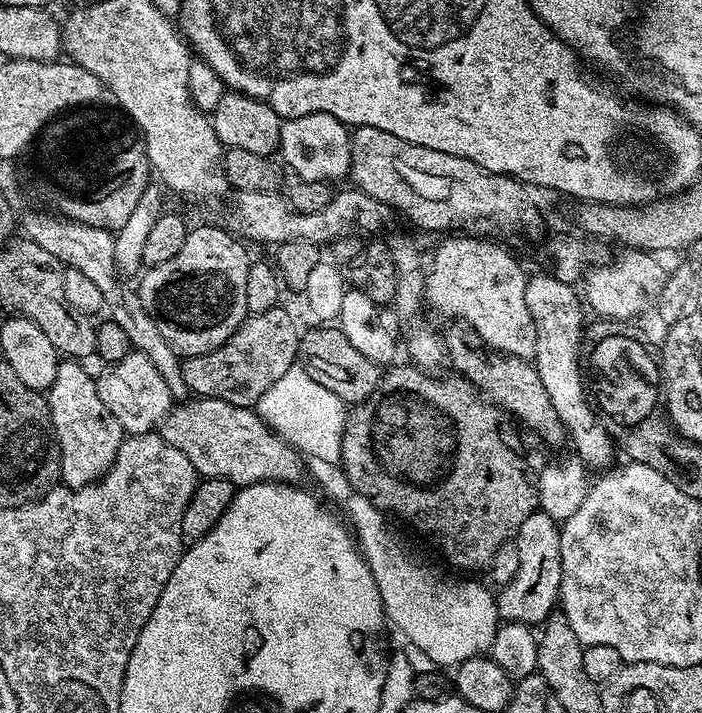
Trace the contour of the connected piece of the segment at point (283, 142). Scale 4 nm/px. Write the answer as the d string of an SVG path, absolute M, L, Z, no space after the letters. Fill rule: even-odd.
M319 112L283 123L280 127L279 155L292 167L292 176L306 183L323 184L340 180L352 170L352 141L349 129L340 120Z

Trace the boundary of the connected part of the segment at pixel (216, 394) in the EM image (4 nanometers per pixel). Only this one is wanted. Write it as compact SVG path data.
M284 306L257 316L248 314L222 346L183 361L184 384L189 393L209 400L230 402L239 408L252 408L298 360L298 331Z

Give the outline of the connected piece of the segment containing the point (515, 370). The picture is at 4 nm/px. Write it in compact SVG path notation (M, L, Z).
M464 340L447 343L446 352L450 357L450 364L452 360L453 366L456 367L457 374L465 376L473 389L481 388L498 407L505 408L518 423L525 424L542 443L549 444L552 448L560 448L566 444L564 424L558 418L558 410L554 410L554 402L550 402L550 394L546 394L542 386L542 378L535 363L503 354L492 355L479 347L476 348L471 348Z

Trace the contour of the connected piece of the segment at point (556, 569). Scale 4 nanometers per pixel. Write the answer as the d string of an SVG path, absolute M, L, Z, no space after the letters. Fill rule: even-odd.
M539 510L532 512L530 518L522 522L514 537L520 559L518 574L514 574L512 581L501 587L496 596L496 610L501 621L540 626L553 615L560 598L562 582L560 529L558 521Z

